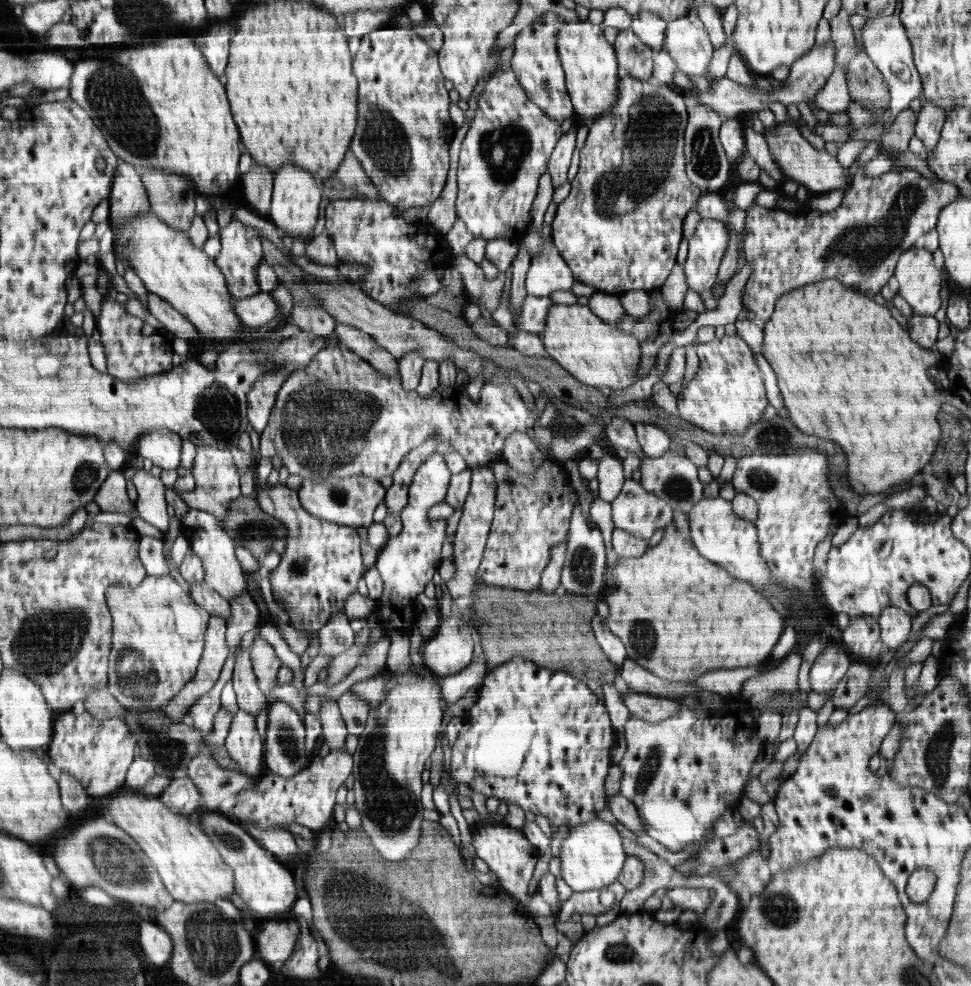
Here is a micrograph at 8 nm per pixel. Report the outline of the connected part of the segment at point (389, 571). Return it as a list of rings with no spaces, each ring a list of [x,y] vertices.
[[[434,453],[429,456],[416,470],[410,484],[409,501],[400,512],[402,532],[398,536],[389,537],[388,542],[380,548],[375,562],[382,583],[383,594],[376,600],[374,607],[382,631],[388,635],[404,634],[413,626],[417,626],[419,616],[414,614],[416,596],[424,592],[424,586],[432,580],[436,568],[440,566],[440,548],[446,536],[446,518],[439,520],[428,519],[428,509],[437,502],[446,500],[446,491],[450,485],[450,472],[446,466],[444,455]]]

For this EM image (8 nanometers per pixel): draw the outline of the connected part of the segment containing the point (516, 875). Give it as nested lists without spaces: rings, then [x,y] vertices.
[[[489,823],[474,834],[474,842],[471,844],[475,848],[476,856],[490,867],[490,871],[496,873],[496,884],[523,904],[532,899],[530,884],[539,858],[536,848],[522,832],[502,823]]]

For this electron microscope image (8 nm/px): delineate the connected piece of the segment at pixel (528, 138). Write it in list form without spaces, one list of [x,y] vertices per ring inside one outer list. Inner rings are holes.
[[[509,66],[489,76],[478,100],[474,121],[462,142],[460,158],[455,164],[458,187],[455,215],[462,218],[475,238],[484,238],[488,242],[502,238],[510,240],[510,236],[526,232],[524,226],[530,224],[530,210],[536,198],[540,176],[546,172],[548,160],[552,159],[552,150],[556,149],[556,142],[561,141],[562,137],[560,123],[550,119],[529,98],[528,92]]]

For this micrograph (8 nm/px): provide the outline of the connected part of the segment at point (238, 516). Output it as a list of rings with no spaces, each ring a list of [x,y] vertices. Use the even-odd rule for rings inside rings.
[[[240,495],[230,501],[226,521],[221,524],[236,544],[248,548],[257,559],[261,559],[274,539],[286,540],[288,533],[282,522],[260,508],[253,495]]]

